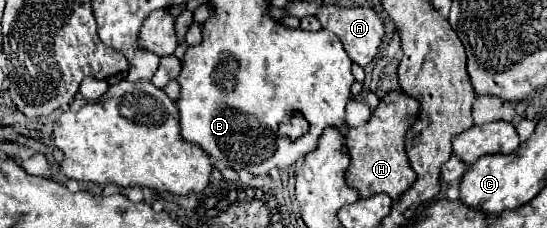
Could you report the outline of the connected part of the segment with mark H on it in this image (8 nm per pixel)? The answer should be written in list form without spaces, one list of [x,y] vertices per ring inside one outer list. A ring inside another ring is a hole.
[[[389,92],[381,98],[371,120],[363,128],[351,128],[347,134],[347,148],[351,152],[351,166],[347,168],[345,180],[351,188],[359,190],[361,198],[385,192],[397,200],[413,182],[415,170],[409,164],[405,152],[405,136],[419,116],[419,102],[403,92]]]

